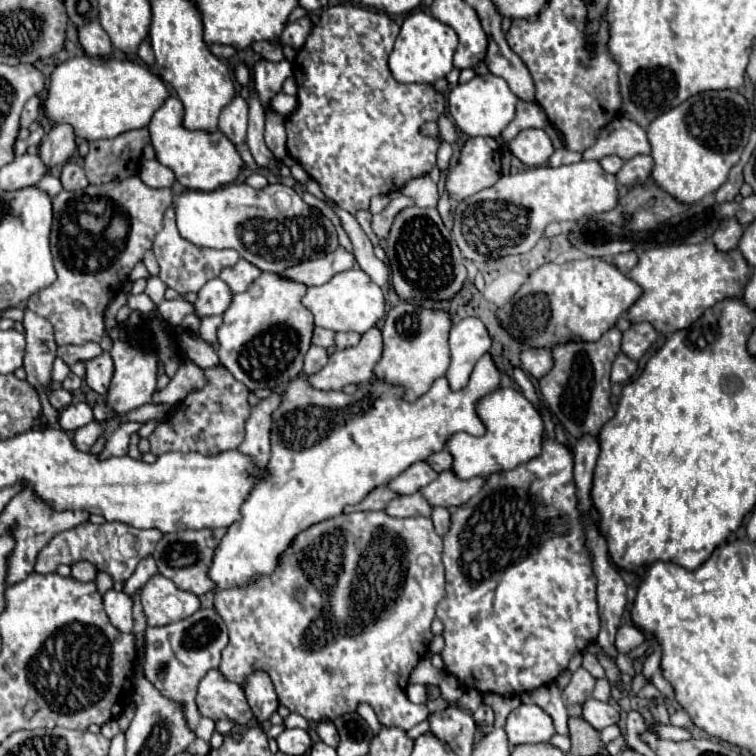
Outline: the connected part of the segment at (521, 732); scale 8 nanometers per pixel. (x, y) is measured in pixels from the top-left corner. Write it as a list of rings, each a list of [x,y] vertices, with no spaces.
[[[520,704],[508,714],[504,726],[512,746],[518,744],[540,744],[554,736],[552,718],[536,704]]]

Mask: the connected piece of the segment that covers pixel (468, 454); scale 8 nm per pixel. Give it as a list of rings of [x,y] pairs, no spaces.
[[[498,388],[476,404],[476,414],[486,426],[486,434],[476,438],[466,432],[458,432],[446,440],[448,452],[452,454],[452,472],[460,480],[468,480],[474,476],[490,476],[492,472],[512,470],[518,464],[524,464],[540,454],[544,424],[536,408],[524,398],[520,390],[514,388]]]

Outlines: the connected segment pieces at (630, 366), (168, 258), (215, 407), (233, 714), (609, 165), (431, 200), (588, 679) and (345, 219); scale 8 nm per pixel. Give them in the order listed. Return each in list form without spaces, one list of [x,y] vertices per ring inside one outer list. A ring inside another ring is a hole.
[[[618,354],[616,360],[614,360],[614,364],[612,364],[610,380],[612,380],[612,382],[628,382],[628,380],[634,376],[636,368],[638,368],[638,364],[636,364],[634,360],[630,360],[630,358],[624,356],[624,354]]]
[[[170,206],[164,214],[164,228],[158,232],[158,236],[154,238],[154,256],[160,264],[160,280],[166,282],[168,288],[176,290],[178,294],[186,294],[186,292],[198,292],[208,280],[216,278],[220,274],[222,268],[226,266],[234,266],[240,258],[240,254],[236,254],[236,250],[212,250],[212,248],[198,248],[192,246],[192,242],[184,240],[178,234],[176,228],[176,216],[174,216],[174,206]]]
[[[224,366],[204,370],[206,384],[200,390],[192,390],[182,402],[178,402],[170,416],[150,434],[150,452],[160,456],[164,452],[198,452],[220,454],[224,450],[236,450],[244,440],[244,424],[250,414],[248,388],[232,378]]]
[[[210,670],[200,680],[196,702],[200,712],[212,720],[230,718],[236,720],[236,724],[248,724],[252,720],[252,710],[244,698],[242,688],[224,680],[220,670]]]
[[[608,156],[608,158],[602,158],[602,160],[600,160],[602,170],[608,172],[608,174],[616,174],[616,172],[622,168],[622,164],[624,164],[624,160],[618,158],[618,156]]]
[[[428,174],[408,180],[400,188],[400,192],[406,194],[406,196],[412,196],[416,200],[416,204],[422,206],[422,208],[438,204],[438,190],[436,190],[436,184],[432,182],[432,178]]]
[[[584,668],[576,670],[576,672],[572,674],[569,686],[563,690],[563,694],[566,697],[566,706],[582,704],[582,702],[592,694],[594,684],[596,684],[596,680],[594,680]]]
[[[332,204],[332,208],[334,208],[336,214],[340,216],[344,230],[348,232],[348,236],[350,236],[350,240],[352,240],[352,244],[354,244],[358,266],[360,266],[378,286],[388,284],[388,268],[374,256],[374,248],[372,248],[368,236],[366,236],[366,234],[362,232],[362,228],[358,226],[356,218],[354,218],[352,214],[348,214],[346,210],[342,210],[340,206],[336,206],[336,204]]]

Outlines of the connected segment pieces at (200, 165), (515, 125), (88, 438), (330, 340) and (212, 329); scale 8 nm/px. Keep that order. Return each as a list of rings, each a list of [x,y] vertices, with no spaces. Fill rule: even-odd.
[[[170,94],[166,102],[154,112],[148,130],[150,130],[150,144],[156,150],[156,160],[168,166],[176,180],[186,190],[216,190],[236,180],[242,170],[242,158],[236,152],[234,144],[222,132],[192,132],[182,126],[182,102],[176,94]]]
[[[518,102],[516,104],[516,116],[514,120],[502,130],[502,142],[504,146],[508,146],[514,136],[520,132],[520,130],[526,130],[526,128],[544,128],[548,124],[548,118],[544,114],[544,110],[536,104],[536,102]]]
[[[92,420],[88,426],[82,426],[80,430],[76,430],[76,436],[74,436],[74,442],[78,446],[78,450],[90,450],[92,444],[98,440],[98,436],[104,434],[104,426],[100,426],[100,422]]]
[[[314,328],[312,344],[314,346],[322,346],[322,348],[330,348],[334,344],[334,332],[326,330],[326,328]]]
[[[210,316],[210,318],[202,318],[202,326],[200,326],[200,338],[206,342],[214,342],[216,340],[216,330],[220,326],[222,318],[220,316]]]

